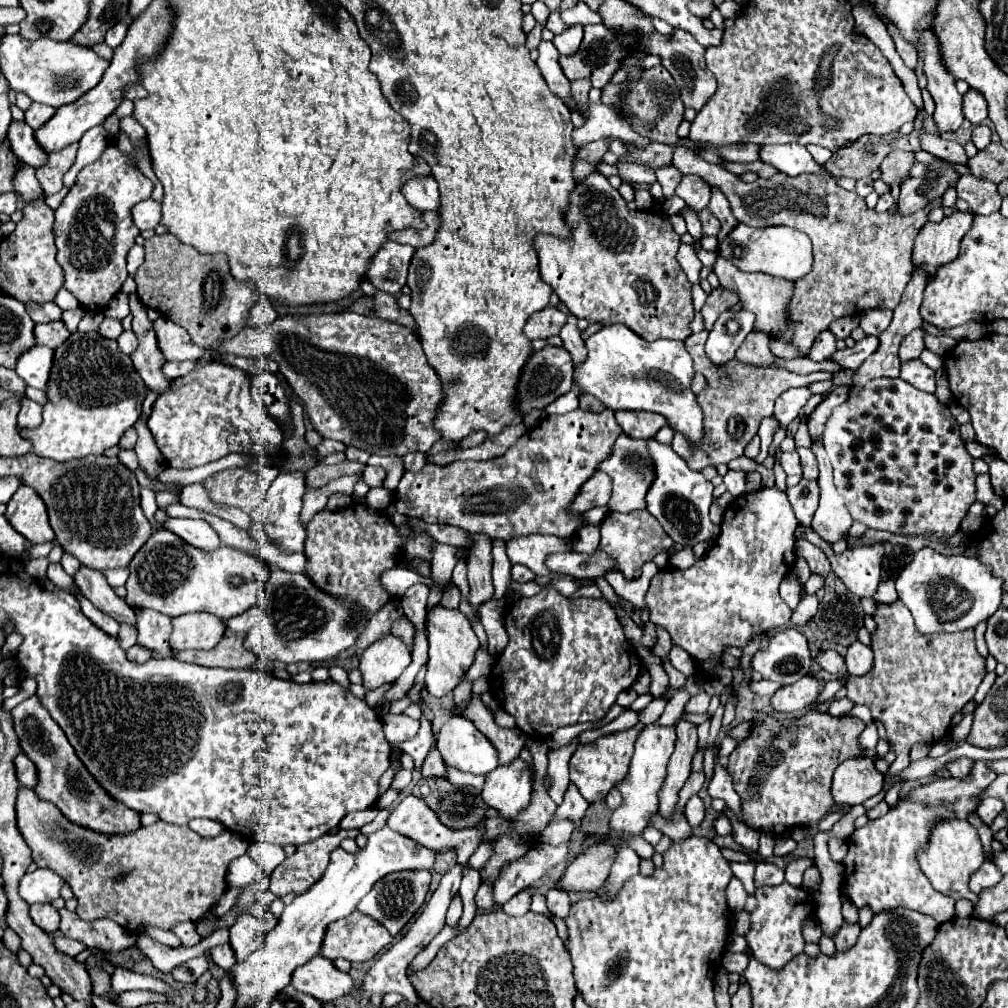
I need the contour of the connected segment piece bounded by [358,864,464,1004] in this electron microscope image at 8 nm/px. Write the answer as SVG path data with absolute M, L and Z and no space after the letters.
M456 864L452 870L448 870L442 880L440 880L440 886L438 890L432 894L432 898L424 904L422 908L422 914L414 920L414 924L410 926L410 930L406 932L406 936L402 940L398 940L390 950L386 950L378 960L376 964L366 972L362 984L358 986L362 994L366 994L368 998L374 996L374 994L386 994L386 992L398 992L402 994L410 1004L420 1004L420 996L416 994L416 988L410 984L408 976L406 976L406 968L410 966L410 962L414 960L416 954L420 954L436 936L438 932L446 926L446 912L448 912L448 906L450 906L450 900L458 894L458 888L460 888L460 882L462 882L462 870L464 866L462 864Z

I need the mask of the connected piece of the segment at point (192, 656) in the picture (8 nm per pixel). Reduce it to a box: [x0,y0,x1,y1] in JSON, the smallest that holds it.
[174,634,258,668]

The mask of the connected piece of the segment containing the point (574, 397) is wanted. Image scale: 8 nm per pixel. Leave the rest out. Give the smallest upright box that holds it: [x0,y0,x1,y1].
[546,390,578,414]

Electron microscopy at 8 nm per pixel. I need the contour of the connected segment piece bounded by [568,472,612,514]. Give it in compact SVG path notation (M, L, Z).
M596 472L580 490L580 494L572 500L572 506L568 510L572 510L574 514L584 514L590 508L596 506L606 506L610 500L610 492L612 492L612 482L604 472Z

